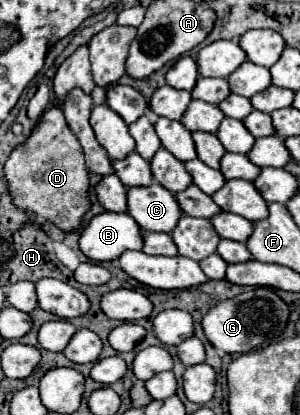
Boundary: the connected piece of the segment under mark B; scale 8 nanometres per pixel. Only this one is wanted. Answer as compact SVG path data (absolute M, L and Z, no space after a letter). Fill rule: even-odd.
M105 211L81 231L79 247L93 261L113 261L129 249L143 249L143 229L127 213Z

